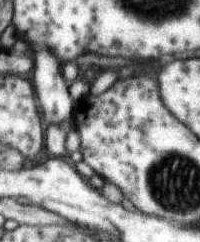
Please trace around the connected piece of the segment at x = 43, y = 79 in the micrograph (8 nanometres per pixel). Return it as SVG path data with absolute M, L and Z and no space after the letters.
M35 47L35 51L37 67L34 86L37 87L36 93L45 126L72 121L76 101L71 97L70 86L61 74L57 57L45 47Z

